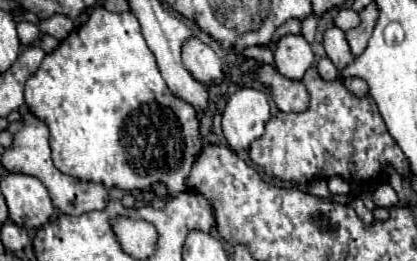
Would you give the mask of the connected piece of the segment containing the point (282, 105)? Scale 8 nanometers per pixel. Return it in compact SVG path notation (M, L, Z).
M262 66L258 70L258 80L270 86L270 92L278 110L304 112L308 108L308 92L302 82L294 82L280 76L272 66Z

